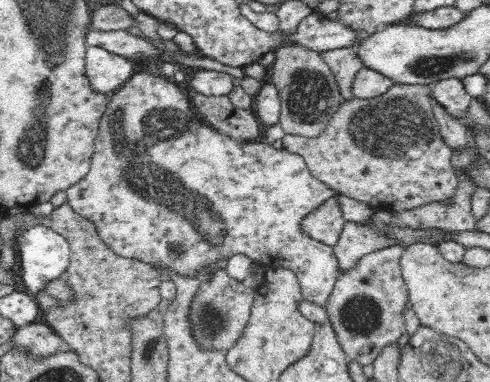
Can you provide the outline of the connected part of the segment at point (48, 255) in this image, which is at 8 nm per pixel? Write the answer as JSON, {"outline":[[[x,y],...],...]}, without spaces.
{"outline":[[[47,224],[32,225],[21,230],[16,238],[18,254],[20,254],[20,268],[22,268],[22,282],[32,296],[39,290],[44,290],[47,282],[62,277],[67,271],[68,261],[71,259],[71,248],[60,233],[50,229]]]}

